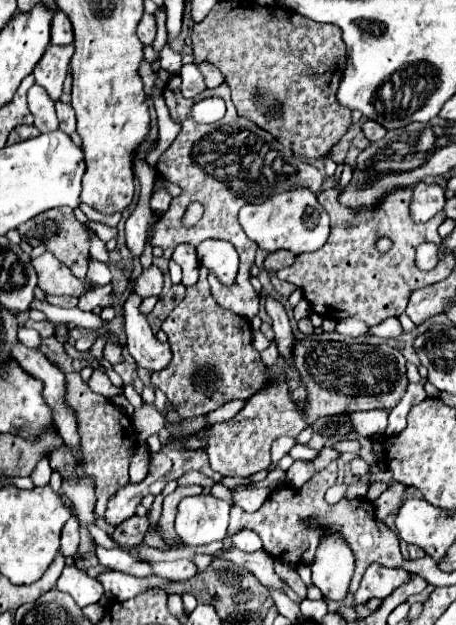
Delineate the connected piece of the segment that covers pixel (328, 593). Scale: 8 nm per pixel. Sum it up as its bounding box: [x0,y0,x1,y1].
[313,535,355,601]

